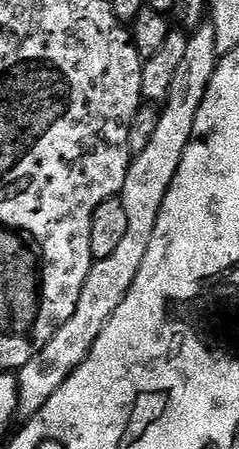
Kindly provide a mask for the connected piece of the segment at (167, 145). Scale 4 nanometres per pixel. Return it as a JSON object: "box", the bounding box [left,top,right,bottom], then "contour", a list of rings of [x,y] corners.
{"box":[17,21,218,420],"contour":[[[206,21],[189,35],[187,53],[175,73],[175,81],[171,81],[169,98],[160,108],[159,125],[155,125],[155,133],[151,133],[147,149],[132,156],[127,181],[119,196],[127,213],[127,233],[122,243],[115,248],[115,253],[111,253],[111,257],[94,262],[87,273],[87,281],[83,281],[83,293],[79,293],[79,305],[75,305],[71,321],[60,327],[55,337],[43,345],[41,352],[20,368],[17,375],[17,415],[22,420],[35,417],[35,413],[47,405],[51,393],[55,393],[55,389],[59,389],[59,385],[63,385],[70,373],[87,358],[115,309],[123,305],[123,297],[127,297],[135,281],[135,273],[139,273],[139,265],[143,265],[147,245],[151,245],[151,233],[155,233],[155,221],[159,221],[163,197],[167,197],[175,169],[179,169],[179,161],[183,161],[183,149],[187,149],[187,141],[195,129],[195,113],[199,113],[199,105],[203,105],[203,97],[217,68],[218,58],[215,29],[212,22]]]}

